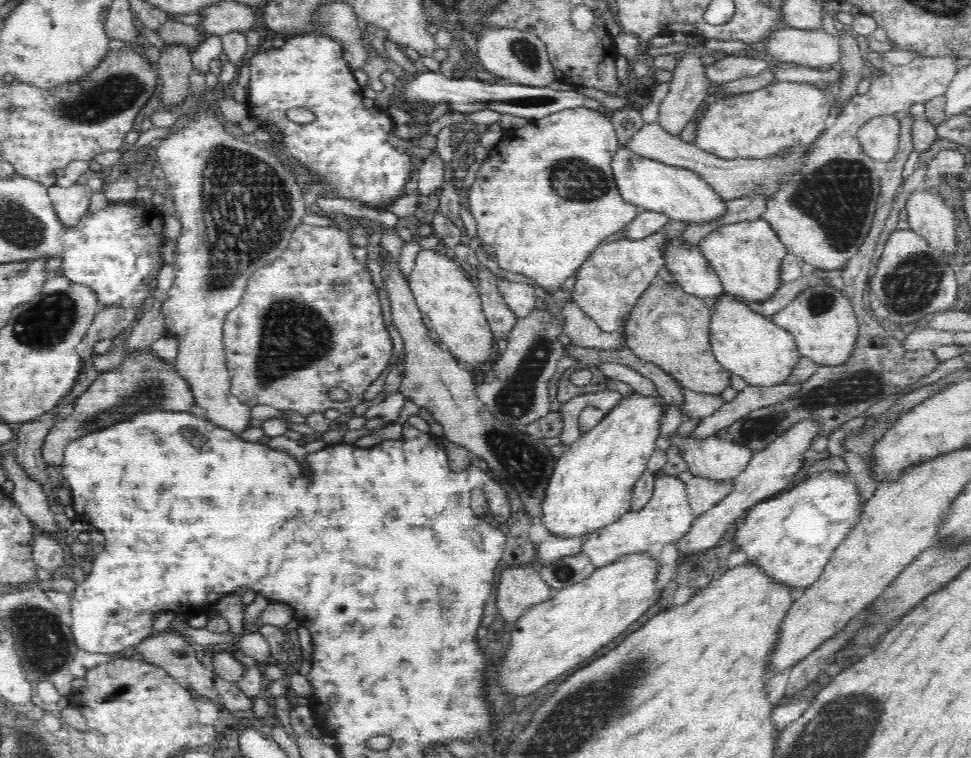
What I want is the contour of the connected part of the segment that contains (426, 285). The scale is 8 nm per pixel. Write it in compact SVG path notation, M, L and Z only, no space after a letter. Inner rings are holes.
M422 249L407 281L417 307L430 318L430 328L435 330L444 348L471 371L491 365L492 352L496 350L492 329L486 320L481 300L470 278L446 251Z

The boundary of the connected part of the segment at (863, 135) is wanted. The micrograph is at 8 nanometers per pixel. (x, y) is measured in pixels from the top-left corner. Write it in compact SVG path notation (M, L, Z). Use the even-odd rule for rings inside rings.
M893 115L872 117L857 133L864 153L874 162L890 162L899 150L901 122Z

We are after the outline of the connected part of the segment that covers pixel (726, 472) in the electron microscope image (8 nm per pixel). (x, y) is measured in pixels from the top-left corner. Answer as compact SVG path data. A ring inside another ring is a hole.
M690 434L676 436L669 446L680 452L693 475L712 479L733 479L746 468L756 453L751 447L740 446L714 435L710 438L692 437Z

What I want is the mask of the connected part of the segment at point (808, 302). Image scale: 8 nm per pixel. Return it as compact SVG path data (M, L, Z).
M824 280L799 292L788 306L772 314L770 319L793 336L800 356L808 357L813 364L829 367L849 360L859 338L859 324L846 293L822 283Z

